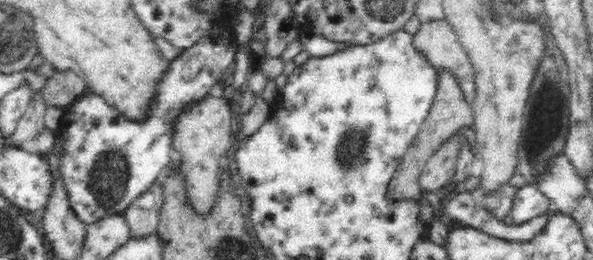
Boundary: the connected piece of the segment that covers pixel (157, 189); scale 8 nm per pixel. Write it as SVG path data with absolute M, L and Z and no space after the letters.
M155 183L139 197L136 197L123 217L129 227L131 237L144 238L158 231L158 220L163 203L161 183Z

